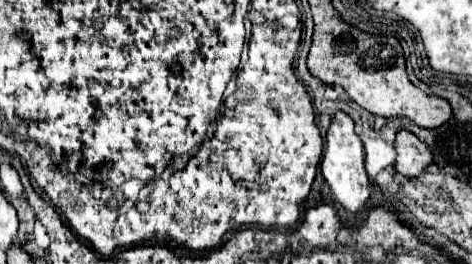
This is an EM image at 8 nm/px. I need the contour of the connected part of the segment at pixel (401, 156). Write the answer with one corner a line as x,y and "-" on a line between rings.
402,129
396,135
396,171
406,177
420,175
428,165
434,163
434,153
430,153
430,147
426,147
414,133

